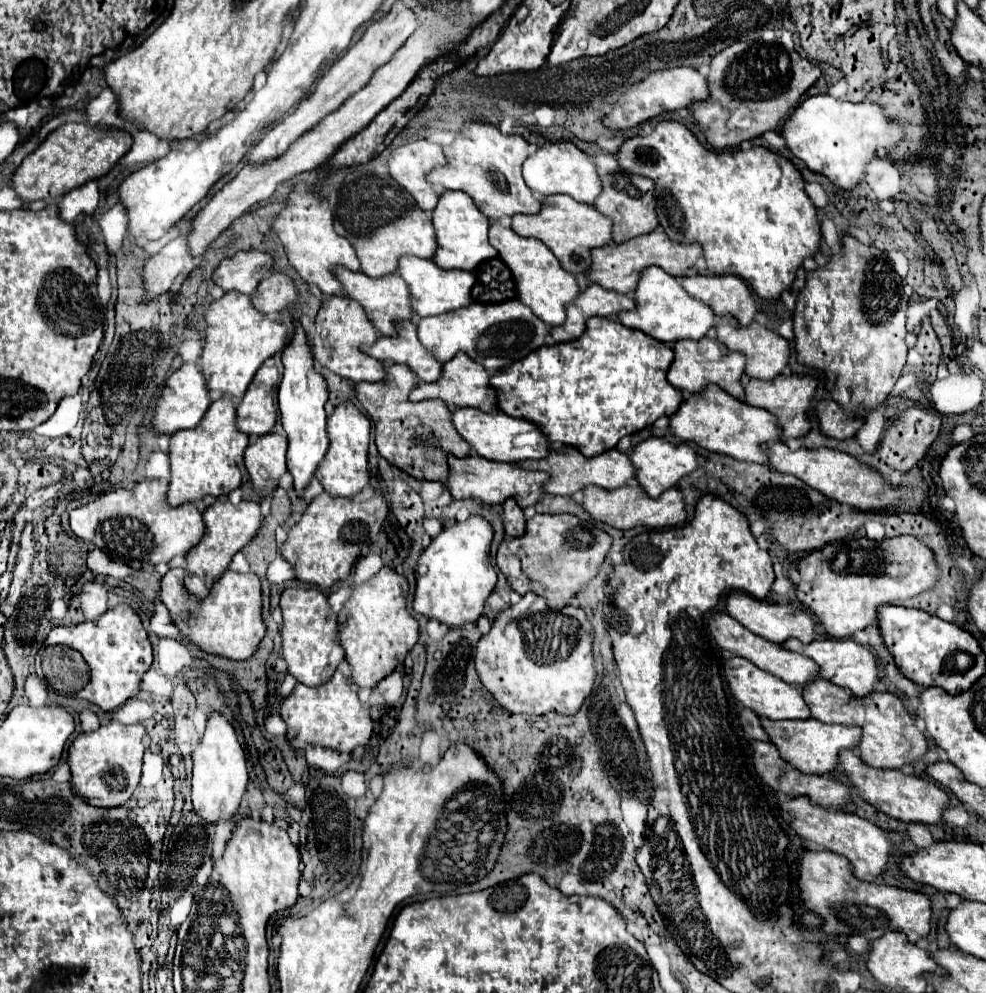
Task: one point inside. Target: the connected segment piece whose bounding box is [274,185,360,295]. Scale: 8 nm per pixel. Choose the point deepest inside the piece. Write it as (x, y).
(306, 230)

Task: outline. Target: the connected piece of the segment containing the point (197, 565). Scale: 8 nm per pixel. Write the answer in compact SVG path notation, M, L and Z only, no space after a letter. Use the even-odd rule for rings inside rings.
M218 499L214 505L210 505L204 511L204 523L206 523L206 537L186 555L186 579L184 585L190 593L198 597L206 597L210 587L222 577L222 573L228 569L232 557L246 547L260 531L262 527L262 513L258 501L240 501L238 505L232 505L228 499Z

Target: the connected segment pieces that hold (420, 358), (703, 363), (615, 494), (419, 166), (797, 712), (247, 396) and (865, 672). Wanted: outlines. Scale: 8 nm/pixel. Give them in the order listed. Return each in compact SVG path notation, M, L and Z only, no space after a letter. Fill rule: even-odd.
M402 323L402 327L398 327L398 337L380 337L378 343L366 345L362 351L384 365L404 363L426 383L434 383L442 375L442 363L418 341L414 323Z
M686 339L682 343L676 343L676 357L674 357L674 367L670 367L670 371L666 373L666 377L670 379L670 383L674 383L674 387L678 387L680 391L684 393L700 393L706 385L714 383L718 385L720 389L724 389L726 393L730 393L732 397L736 399L744 399L744 387L740 383L740 377L742 377L742 369L746 369L746 355L744 353L738 353L738 351L724 351L722 359L718 361L712 361L710 359L710 353L706 353L710 347L710 341L708 339L702 339L698 343Z
M628 485L618 489L600 489L600 487L586 487L582 491L582 505L584 509L596 519L604 521L616 529L632 529L632 527L650 527L650 529L662 529L662 527L674 527L686 521L686 503L684 493L680 487L672 487L666 491L666 495L660 495L658 499L652 499L646 495L646 491L640 485Z
M420 139L396 147L390 157L388 169L390 175L398 183L402 183L402 187L406 187L410 195L414 195L416 203L424 211L432 211L438 205L440 193L428 183L426 177L434 167L442 165L446 165L446 155L442 145Z
M730 657L724 661L724 677L730 685L732 695L742 707L748 707L756 711L760 717L768 719L810 719L810 709L802 697L802 691L798 687L790 687L782 679L770 675L768 671L762 671L754 667L750 661L742 657Z
M260 367L244 393L236 413L238 413L238 429L246 435L266 435L272 431L278 411L274 405L276 385L278 385L278 369L276 367Z
M824 639L824 641L814 641L810 645L804 645L802 655L810 655L810 659L814 659L818 663L818 667L822 667L822 677L832 681L834 685L840 687L848 687L850 691L854 691L854 695L870 695L874 693L874 683L880 679L878 675L878 663L874 653L852 641L852 639Z

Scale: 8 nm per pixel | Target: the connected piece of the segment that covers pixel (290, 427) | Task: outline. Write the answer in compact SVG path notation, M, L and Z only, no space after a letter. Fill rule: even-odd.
M296 323L296 333L292 337L292 343L282 353L282 363L284 363L284 377L278 387L278 407L284 431L288 435L288 455L286 455L288 471L294 477L294 491L302 493L310 485L316 467L320 465L320 461L328 451L326 411L324 411L328 389L322 375L312 369L312 353L310 347L306 345L306 335L300 323Z

